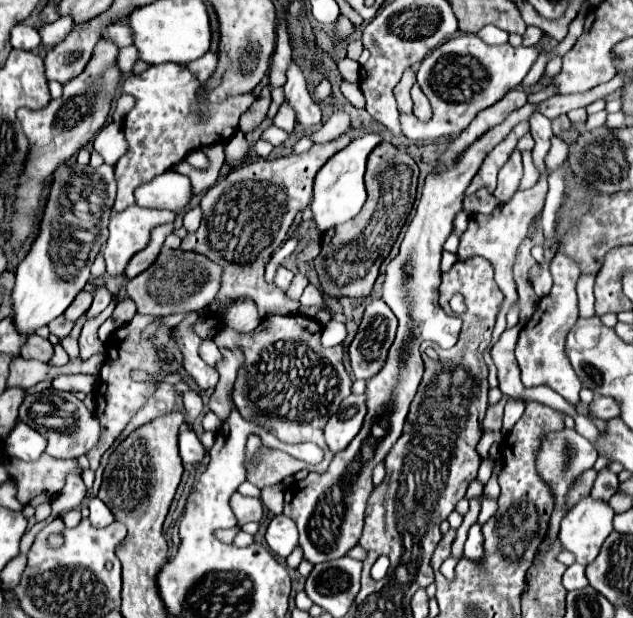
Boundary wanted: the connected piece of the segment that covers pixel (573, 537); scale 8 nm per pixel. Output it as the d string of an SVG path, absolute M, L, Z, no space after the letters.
M591 497L579 501L561 521L559 543L575 555L575 561L589 565L613 531L613 509Z

